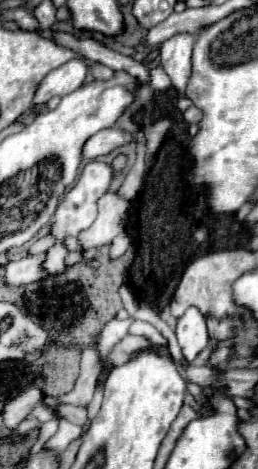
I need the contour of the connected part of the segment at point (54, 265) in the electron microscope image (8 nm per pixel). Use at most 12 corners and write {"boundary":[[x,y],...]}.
{"boundary":[[60,242],[46,252],[48,278],[64,270],[68,250]]}

